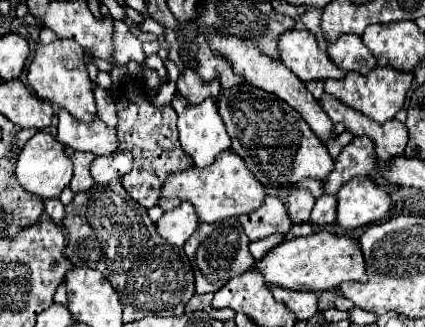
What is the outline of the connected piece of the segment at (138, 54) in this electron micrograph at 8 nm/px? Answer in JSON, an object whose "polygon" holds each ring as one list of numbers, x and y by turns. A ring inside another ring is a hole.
{"polygon":[[113,19,115,36,113,38,114,58,121,65,126,65,130,60,138,62,142,67,146,55,142,48,142,42,134,36,129,27]]}

